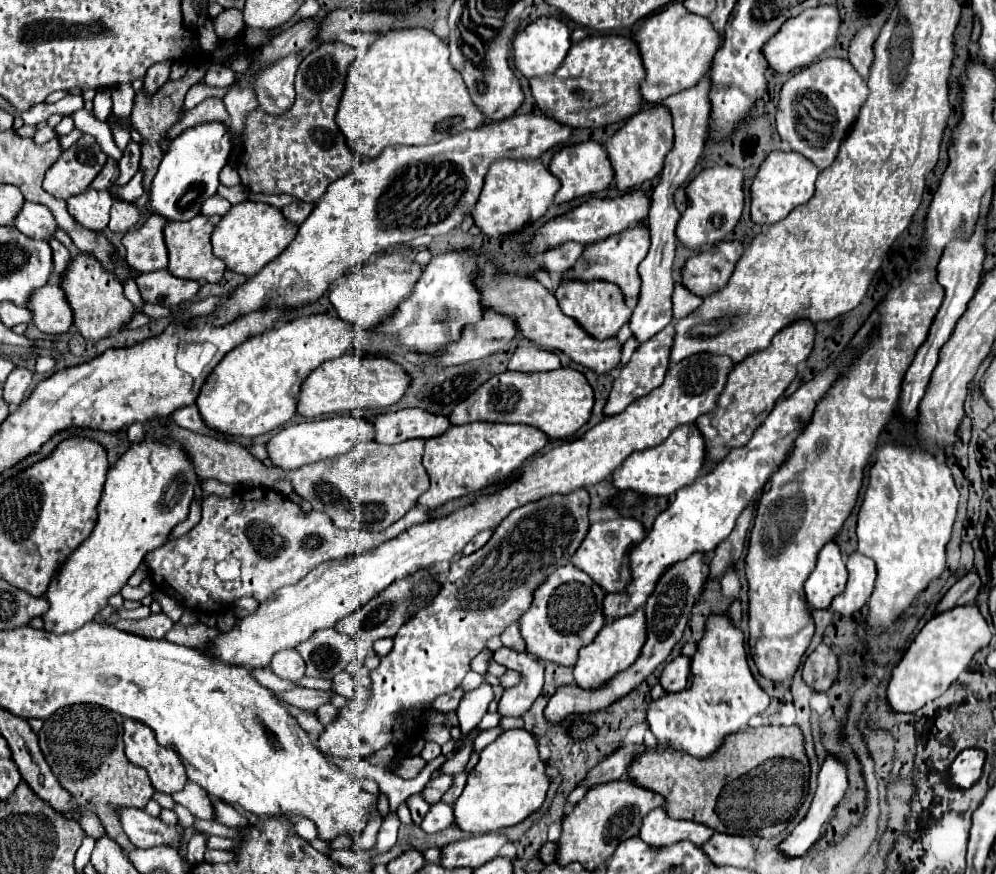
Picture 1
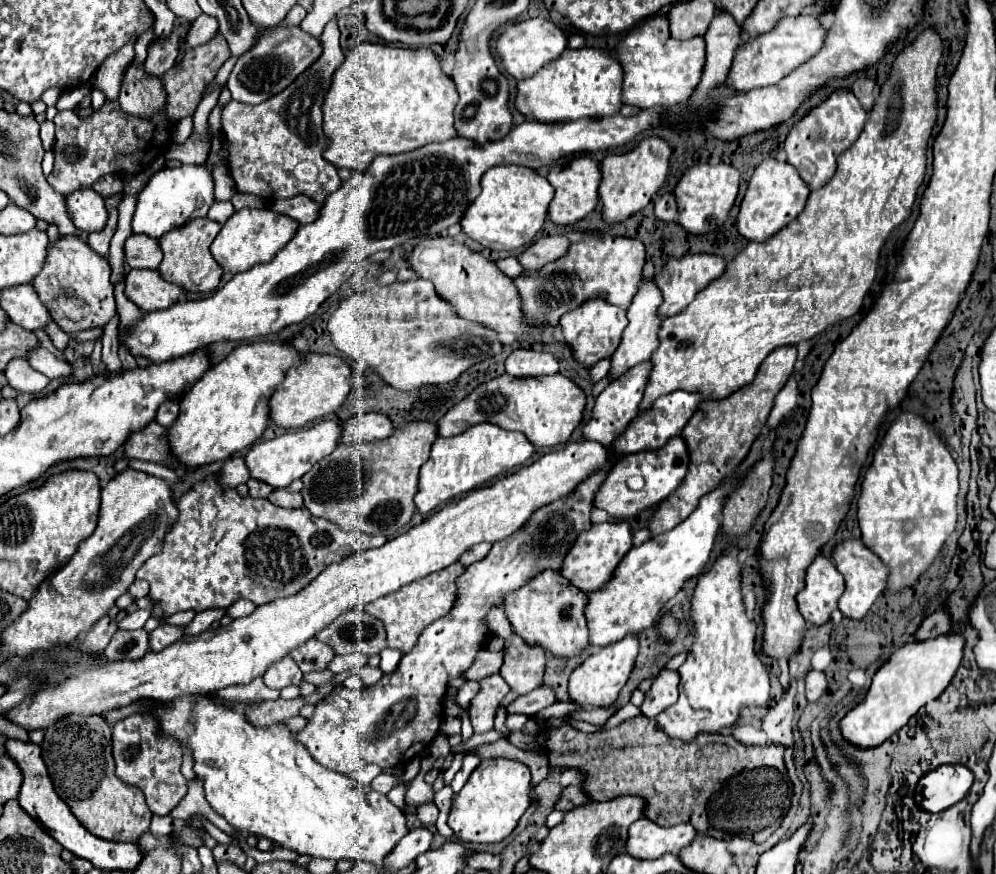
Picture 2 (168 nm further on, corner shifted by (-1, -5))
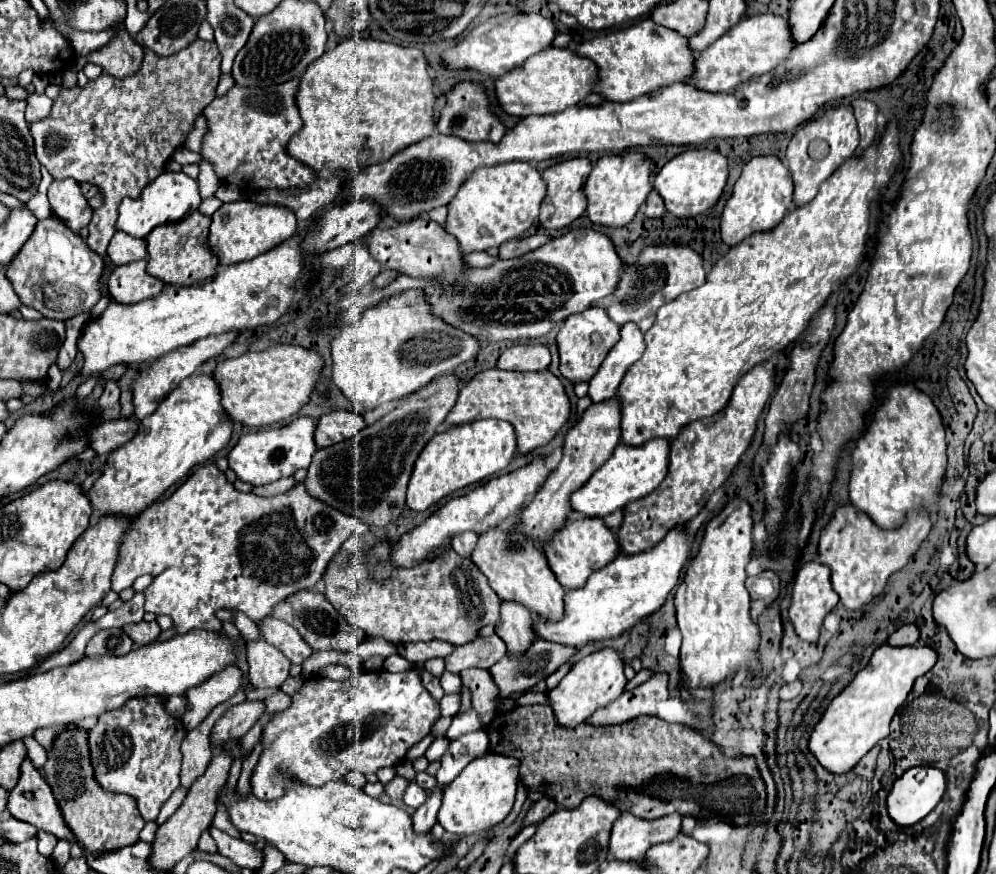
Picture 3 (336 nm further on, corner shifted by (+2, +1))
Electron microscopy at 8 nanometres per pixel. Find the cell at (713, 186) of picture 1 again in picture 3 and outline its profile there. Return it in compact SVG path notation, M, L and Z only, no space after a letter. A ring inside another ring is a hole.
M688 149L670 159L656 175L654 189L662 195L666 209L676 217L696 217L718 203L728 181L728 161L722 153L710 149Z

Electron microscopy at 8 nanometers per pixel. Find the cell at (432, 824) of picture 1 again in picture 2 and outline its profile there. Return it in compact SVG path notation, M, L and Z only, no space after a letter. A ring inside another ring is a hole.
M421 803L419 807L417 807L417 817L419 817L419 821L423 823L423 825L435 825L435 821L437 821L437 815L439 815L439 809L437 809L437 805L435 803Z

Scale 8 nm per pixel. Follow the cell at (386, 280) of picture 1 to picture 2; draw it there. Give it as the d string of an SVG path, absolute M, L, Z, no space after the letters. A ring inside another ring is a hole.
M425 279L347 297L331 315L327 331L339 353L371 369L399 391L451 383L475 363L501 353L501 343L493 329L455 315L453 307L439 301L433 285Z

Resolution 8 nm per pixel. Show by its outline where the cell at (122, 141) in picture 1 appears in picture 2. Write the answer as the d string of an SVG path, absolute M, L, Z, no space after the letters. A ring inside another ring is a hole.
M131 39L123 49L119 49L119 53L113 53L113 57L109 55L109 59L97 67L97 75L93 75L91 83L99 87L107 95L107 99L115 101L119 97L123 69L127 69L127 63L131 63L133 57L134 39Z

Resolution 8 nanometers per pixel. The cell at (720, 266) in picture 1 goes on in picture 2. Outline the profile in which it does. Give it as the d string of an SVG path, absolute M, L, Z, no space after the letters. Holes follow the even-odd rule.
M697 253L697 255L683 255L677 259L669 259L663 269L659 273L655 273L655 285L661 289L663 295L663 303L659 305L659 315L661 317L673 317L677 313L681 313L699 291L703 291L713 279L717 279L719 275L723 275L725 271L725 261L723 257L717 255L705 255L705 253Z

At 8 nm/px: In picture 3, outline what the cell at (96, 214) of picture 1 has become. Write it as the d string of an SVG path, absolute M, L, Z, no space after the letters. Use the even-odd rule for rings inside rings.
M72 179L54 181L48 187L48 201L50 201L52 213L76 233L82 227L88 227L94 209L88 205L88 199L82 195L80 183Z

